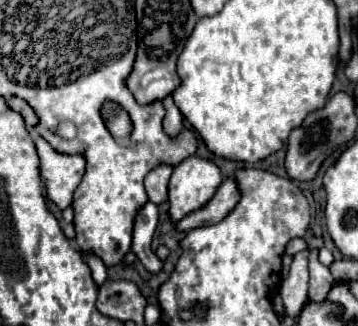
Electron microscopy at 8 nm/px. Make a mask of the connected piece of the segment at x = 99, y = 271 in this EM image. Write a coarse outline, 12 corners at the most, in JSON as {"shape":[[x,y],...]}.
{"shape":[[83,253],[97,285],[107,279],[103,261],[93,253]]}

